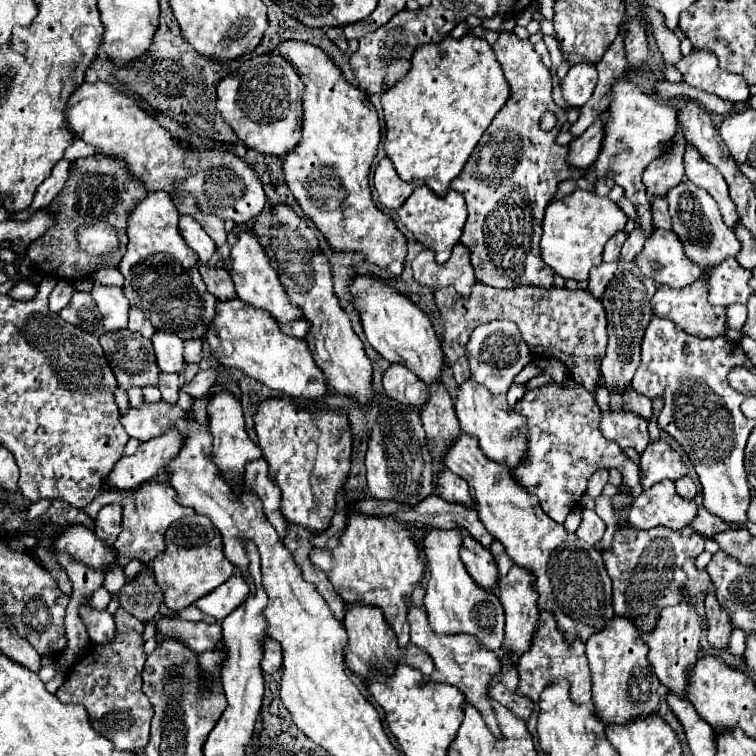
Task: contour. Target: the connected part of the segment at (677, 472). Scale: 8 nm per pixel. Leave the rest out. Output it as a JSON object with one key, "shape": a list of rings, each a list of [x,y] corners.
{"shape":[[[655,441],[641,453],[641,487],[647,491],[663,479],[681,479],[687,475],[687,467],[679,453],[675,453],[669,443]]]}

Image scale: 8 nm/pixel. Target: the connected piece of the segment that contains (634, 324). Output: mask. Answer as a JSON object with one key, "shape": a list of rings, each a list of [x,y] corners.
{"shape":[[[621,263],[615,277],[609,281],[605,289],[605,295],[601,301],[607,311],[609,343],[607,343],[607,355],[601,361],[601,373],[603,373],[605,387],[609,389],[609,393],[623,395],[641,363],[641,339],[645,335],[647,325],[653,319],[651,297],[655,295],[655,291],[657,287],[653,279],[641,275],[635,263]]]}

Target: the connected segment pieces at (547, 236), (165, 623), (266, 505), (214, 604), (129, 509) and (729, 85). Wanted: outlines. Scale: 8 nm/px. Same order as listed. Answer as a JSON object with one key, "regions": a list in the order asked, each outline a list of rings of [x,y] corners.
{"regions":[[[[577,189],[573,195],[565,199],[553,199],[547,205],[543,219],[541,257],[561,277],[587,281],[591,267],[601,265],[605,243],[611,239],[611,235],[623,229],[625,223],[627,215],[609,197],[599,197],[597,193]]],[[[161,617],[159,621],[155,621],[157,633],[155,639],[157,643],[163,641],[179,641],[181,645],[185,645],[187,649],[191,649],[193,653],[201,653],[207,651],[209,647],[213,647],[213,643],[217,643],[217,639],[221,639],[221,623],[209,625],[205,621],[183,621],[179,617]]],[[[261,457],[257,463],[249,463],[247,473],[245,473],[245,485],[249,485],[251,493],[255,493],[261,503],[263,503],[263,511],[269,519],[269,523],[275,527],[275,531],[279,533],[281,541],[285,541],[287,535],[287,521],[279,511],[279,501],[281,501],[281,491],[279,487],[269,479],[267,473],[267,463]]],[[[239,573],[231,575],[225,583],[221,583],[217,589],[213,589],[209,595],[201,597],[195,605],[205,613],[221,621],[227,617],[235,607],[239,607],[249,593],[249,585],[241,579]]],[[[143,483],[137,491],[137,499],[125,499],[123,503],[123,529],[113,543],[113,547],[119,553],[121,565],[127,565],[131,559],[141,559],[143,563],[153,561],[159,553],[165,551],[163,535],[167,527],[185,515],[193,515],[191,507],[183,507],[177,503],[177,491],[173,487],[161,485],[161,483]]],[[[695,49],[691,55],[683,57],[675,67],[683,73],[685,83],[705,93],[715,93],[721,99],[733,103],[747,101],[751,97],[747,81],[735,73],[721,71],[717,59],[713,59],[713,55],[709,55],[707,51]]]]}

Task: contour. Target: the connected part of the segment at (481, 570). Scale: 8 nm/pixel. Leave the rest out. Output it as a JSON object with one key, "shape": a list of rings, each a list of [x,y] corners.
{"shape":[[[463,527],[455,529],[461,539],[461,561],[465,563],[469,575],[473,575],[473,579],[477,583],[481,583],[481,587],[495,587],[497,585],[497,565],[493,563],[493,555],[481,547],[481,543],[477,543]]]}

